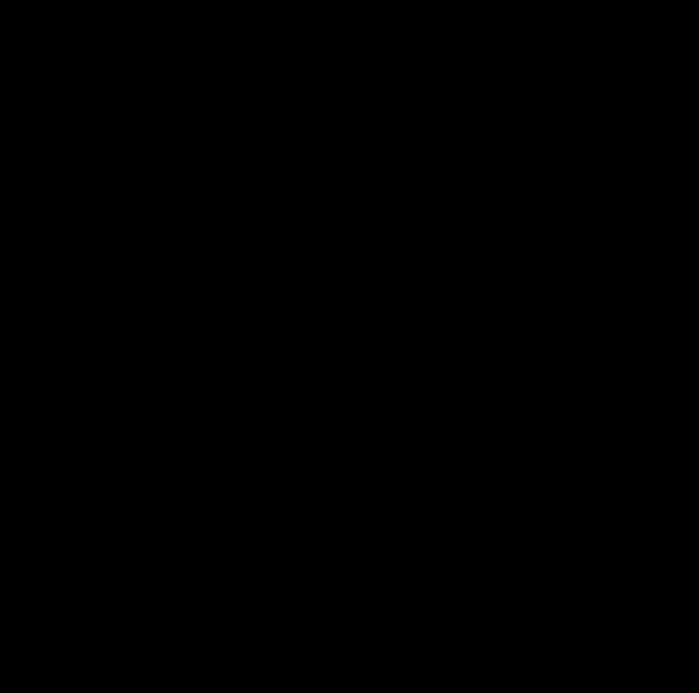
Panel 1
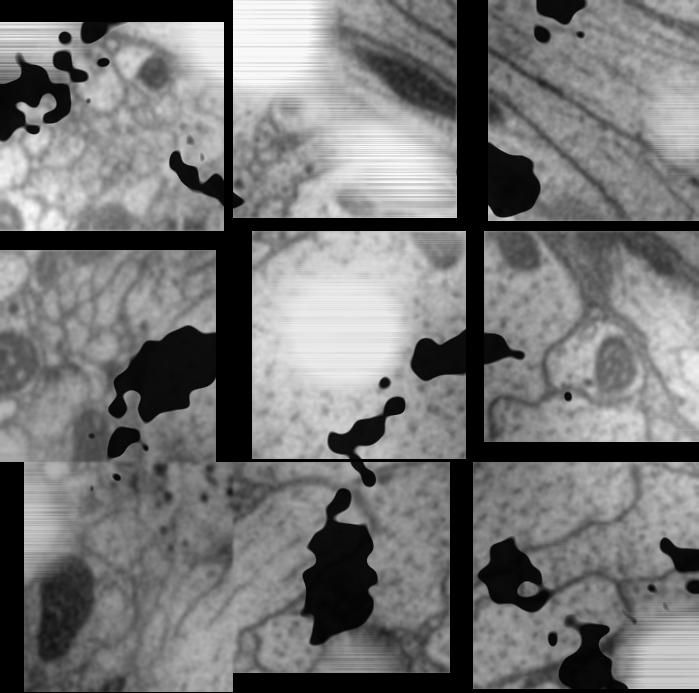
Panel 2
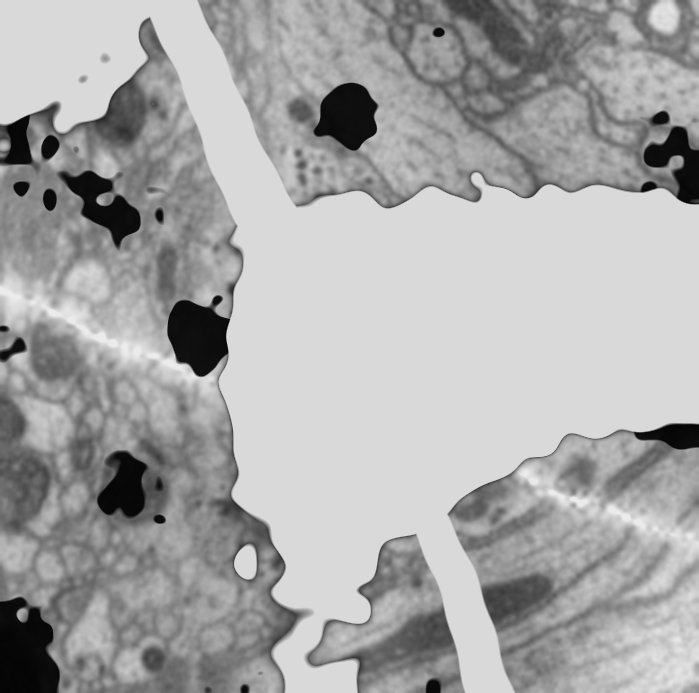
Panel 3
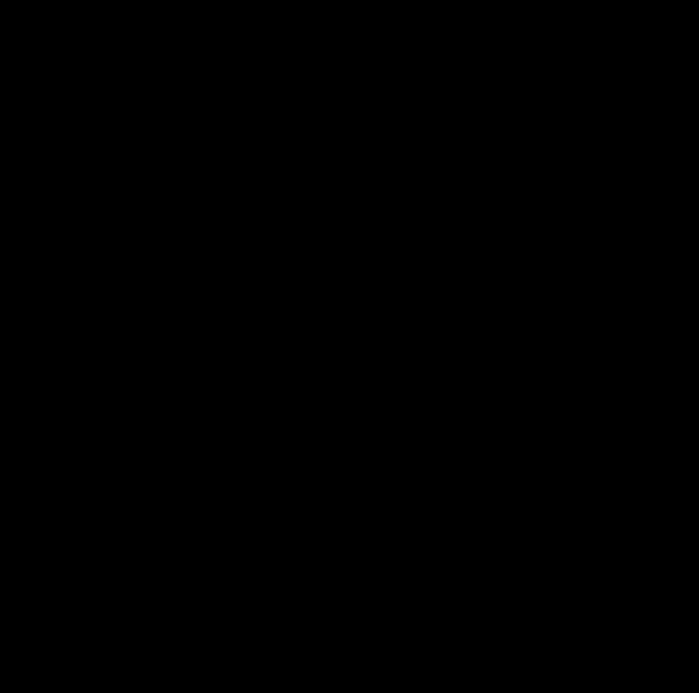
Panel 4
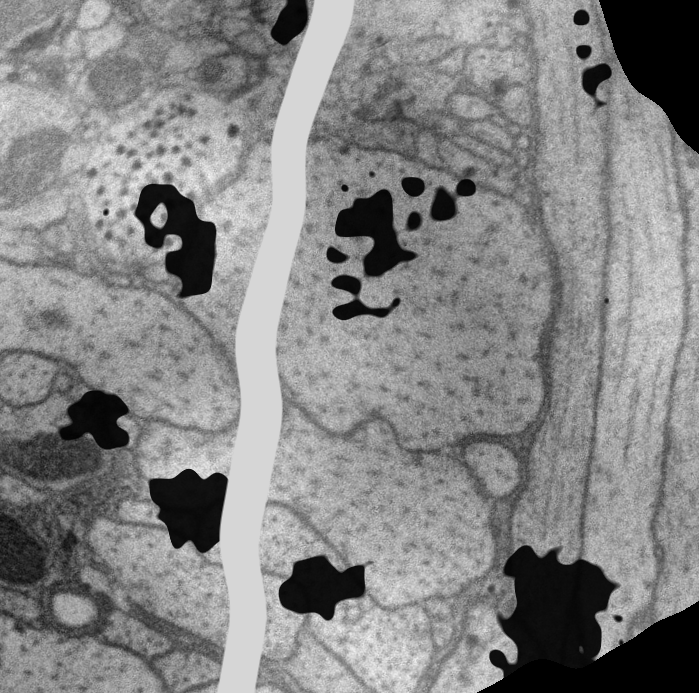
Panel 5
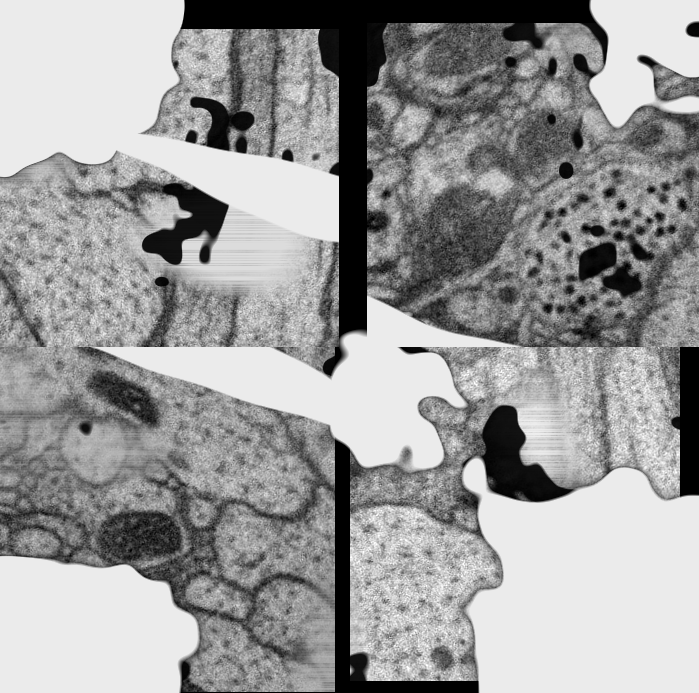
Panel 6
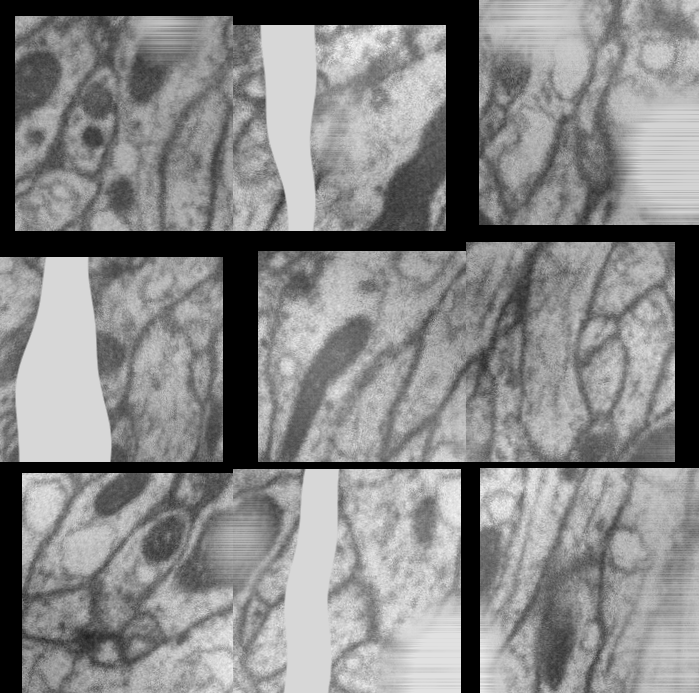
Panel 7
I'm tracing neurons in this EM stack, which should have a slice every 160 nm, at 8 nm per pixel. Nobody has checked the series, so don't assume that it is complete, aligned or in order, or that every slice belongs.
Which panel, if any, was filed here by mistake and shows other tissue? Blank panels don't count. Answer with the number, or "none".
7

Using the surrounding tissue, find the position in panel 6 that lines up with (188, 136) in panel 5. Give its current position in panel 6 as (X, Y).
(626, 203)

